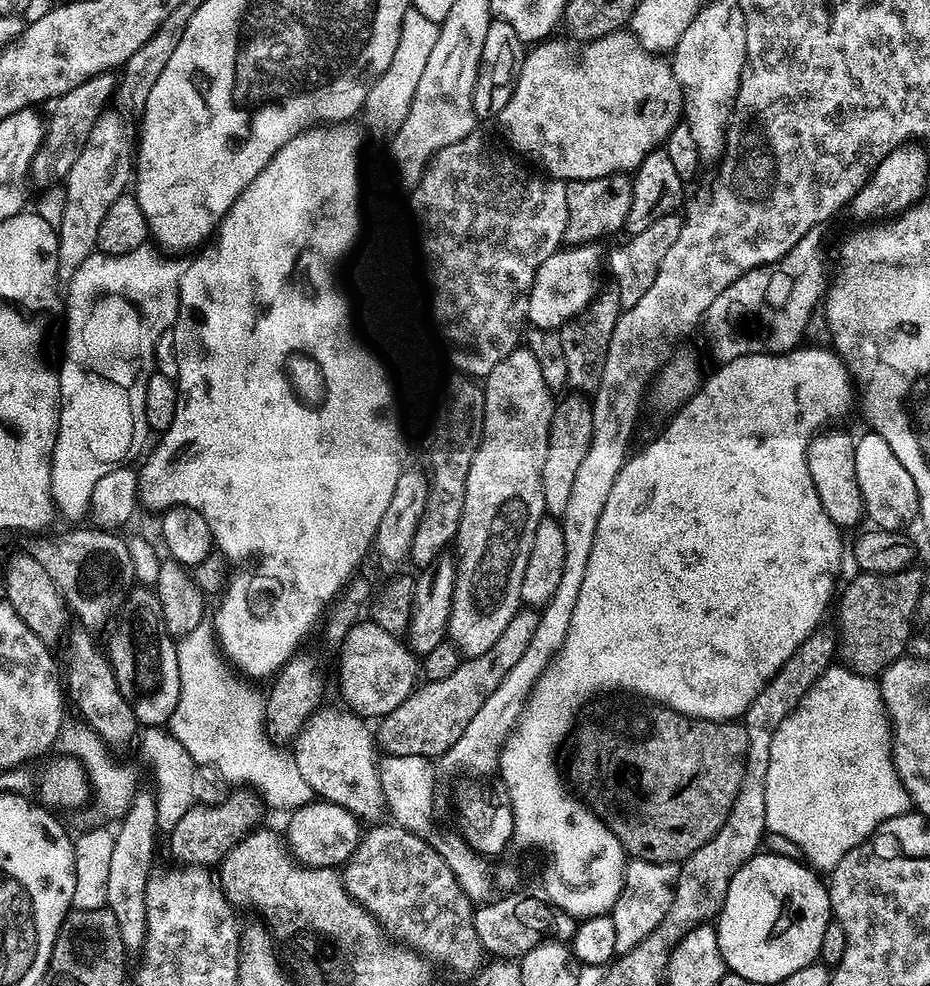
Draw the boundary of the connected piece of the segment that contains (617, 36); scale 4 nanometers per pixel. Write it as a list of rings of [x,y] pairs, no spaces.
[[[628,30],[611,32],[602,38],[585,43],[584,57],[577,64],[568,64],[568,52],[556,41],[556,38],[548,38],[537,43],[536,48],[525,55],[520,63],[520,72],[516,76],[516,83],[512,85],[510,102],[502,106],[498,117],[498,124],[504,127],[504,132],[508,135],[508,140],[512,143],[511,151],[521,157],[529,156],[532,160],[537,160],[541,164],[543,171],[549,177],[563,180],[589,180],[590,178],[602,178],[603,176],[615,176],[617,174],[631,173],[643,160],[646,154],[657,151],[667,140],[670,130],[674,130],[676,124],[681,123],[682,109],[684,106],[684,94],[680,83],[676,80],[675,73],[672,72],[672,65],[663,55],[654,53],[651,49],[644,47],[640,43],[639,37]]]

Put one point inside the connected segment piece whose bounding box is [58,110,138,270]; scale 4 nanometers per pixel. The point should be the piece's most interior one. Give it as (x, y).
(105, 170)

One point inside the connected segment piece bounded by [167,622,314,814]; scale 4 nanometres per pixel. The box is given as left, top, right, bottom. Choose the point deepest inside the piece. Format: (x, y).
(219, 719)

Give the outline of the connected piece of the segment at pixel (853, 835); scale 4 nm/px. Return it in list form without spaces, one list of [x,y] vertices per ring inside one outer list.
[[[829,666],[810,685],[808,691],[796,704],[796,708],[779,724],[776,733],[772,735],[770,770],[766,770],[764,785],[766,786],[767,831],[782,834],[782,838],[790,838],[790,842],[795,842],[798,845],[798,850],[802,850],[804,860],[813,869],[824,874],[831,873],[832,869],[838,866],[838,862],[842,862],[842,858],[846,858],[846,854],[850,854],[850,850],[854,850],[854,846],[858,846],[866,837],[871,836],[882,822],[895,816],[902,816],[909,811],[908,791],[904,783],[900,781],[898,770],[892,761],[892,722],[889,719],[887,709],[884,708],[884,699],[880,693],[879,683],[871,676],[859,676],[856,672],[850,671],[849,668]]]

